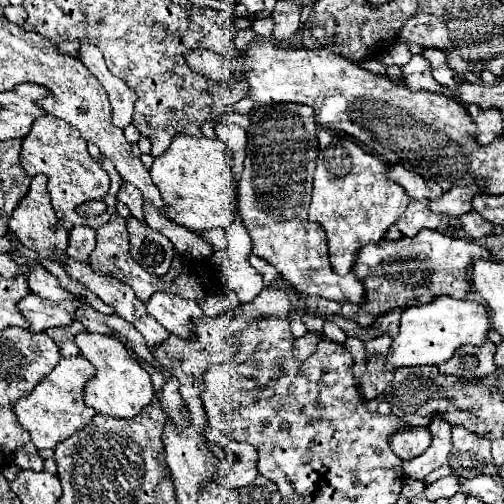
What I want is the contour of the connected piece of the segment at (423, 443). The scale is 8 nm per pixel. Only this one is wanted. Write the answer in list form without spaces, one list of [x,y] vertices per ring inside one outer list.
[[[398,429],[390,437],[390,449],[402,459],[410,461],[424,453],[430,445],[428,429]]]

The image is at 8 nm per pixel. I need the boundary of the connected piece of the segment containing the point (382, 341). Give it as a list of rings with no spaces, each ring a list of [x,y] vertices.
[[[380,335],[372,341],[368,341],[366,343],[366,353],[380,353],[380,351],[388,353],[388,345],[390,345],[388,341],[392,341],[392,337],[388,337],[388,335]]]

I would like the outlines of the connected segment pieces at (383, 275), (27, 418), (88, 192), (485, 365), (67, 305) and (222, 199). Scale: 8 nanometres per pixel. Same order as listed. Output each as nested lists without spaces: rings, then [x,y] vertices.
[[[424,229],[416,237],[402,237],[398,241],[384,241],[384,245],[366,245],[360,251],[360,257],[354,265],[354,275],[366,287],[366,305],[358,305],[356,317],[349,311],[349,301],[336,302],[322,297],[313,298],[313,305],[307,305],[307,315],[315,313],[342,315],[354,319],[358,325],[368,327],[380,315],[390,313],[392,309],[404,305],[424,305],[430,303],[434,297],[450,295],[456,299],[464,299],[464,293],[470,293],[470,267],[478,259],[492,259],[492,253],[474,241],[446,237],[438,231]]]
[[[62,357],[62,361],[52,369],[48,377],[44,377],[32,393],[18,399],[12,407],[18,423],[30,433],[32,443],[36,449],[54,449],[60,441],[72,437],[76,431],[80,431],[84,425],[90,423],[90,419],[96,415],[94,409],[88,409],[84,405],[84,385],[92,377],[94,367],[92,363],[78,357]]]
[[[42,115],[30,129],[30,133],[22,141],[20,151],[20,165],[28,175],[46,175],[48,177],[48,191],[52,195],[52,207],[56,211],[56,217],[60,225],[66,229],[72,229],[76,225],[88,225],[92,229],[98,229],[108,221],[108,213],[100,213],[94,217],[80,217],[76,213],[76,207],[80,203],[92,201],[92,199],[104,199],[110,187],[108,173],[102,171],[98,161],[94,161],[86,149],[86,141],[72,129],[66,121],[56,119],[52,115]]]
[[[486,339],[484,345],[480,347],[464,345],[452,355],[450,361],[440,365],[440,371],[444,375],[462,377],[464,381],[470,381],[470,379],[478,381],[496,369],[494,351],[496,351],[496,345],[490,339]]]
[[[28,293],[24,299],[18,301],[18,311],[28,321],[28,331],[42,333],[48,327],[64,327],[72,323],[72,309],[80,305],[82,299],[52,303],[46,299],[36,297],[34,293]]]
[[[176,135],[166,153],[154,159],[150,177],[166,203],[164,215],[176,225],[200,233],[214,227],[226,229],[238,217],[232,161],[220,139]]]

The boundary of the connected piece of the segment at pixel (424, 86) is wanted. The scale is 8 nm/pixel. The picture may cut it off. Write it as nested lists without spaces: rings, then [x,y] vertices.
[[[414,55],[410,63],[402,67],[402,79],[410,91],[444,93],[444,87],[438,81],[434,81],[430,73],[430,63],[422,55]]]

